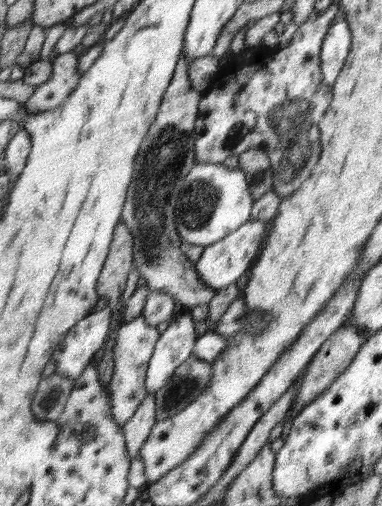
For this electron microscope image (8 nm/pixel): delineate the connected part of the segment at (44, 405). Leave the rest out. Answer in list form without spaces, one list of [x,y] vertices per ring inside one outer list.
[[[55,372],[41,382],[33,404],[34,415],[40,421],[57,421],[64,412],[75,381]]]

